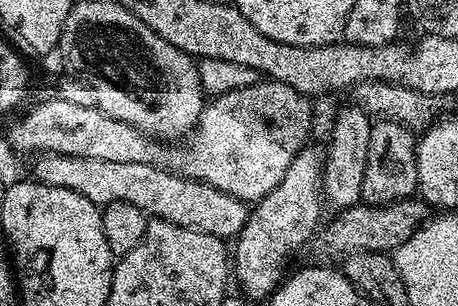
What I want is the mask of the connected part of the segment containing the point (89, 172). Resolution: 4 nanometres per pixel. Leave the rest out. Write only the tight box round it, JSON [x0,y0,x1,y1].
[30,154,250,238]

